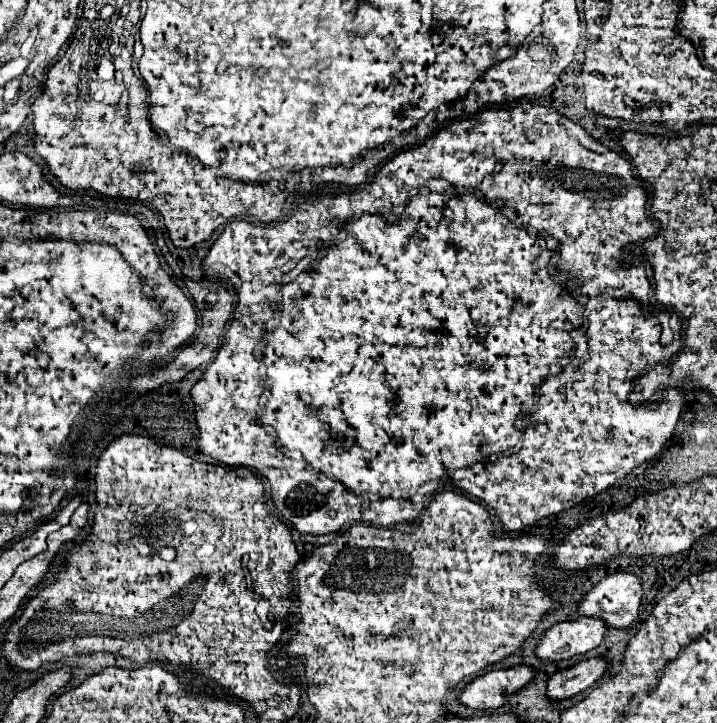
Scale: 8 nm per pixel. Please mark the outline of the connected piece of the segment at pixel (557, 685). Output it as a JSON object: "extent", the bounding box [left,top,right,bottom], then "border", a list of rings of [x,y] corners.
{"extent":[545,658,607,702],"border":[[[589,658],[579,662],[573,668],[555,672],[545,688],[545,696],[551,702],[573,698],[579,692],[585,692],[589,686],[593,686],[605,672],[607,662],[603,658]]]}

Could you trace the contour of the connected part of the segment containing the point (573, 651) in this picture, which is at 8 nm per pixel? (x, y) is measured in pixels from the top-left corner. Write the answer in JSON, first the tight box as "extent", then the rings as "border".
{"extent":[535,618,605,662],"border":[[[599,618],[559,622],[541,636],[539,644],[535,646],[535,656],[541,662],[559,662],[585,654],[601,644],[605,632],[605,622]]]}

